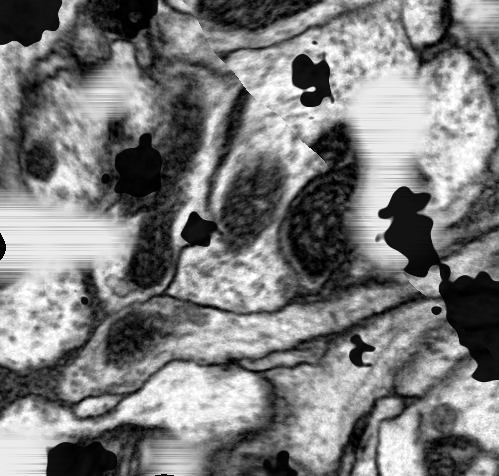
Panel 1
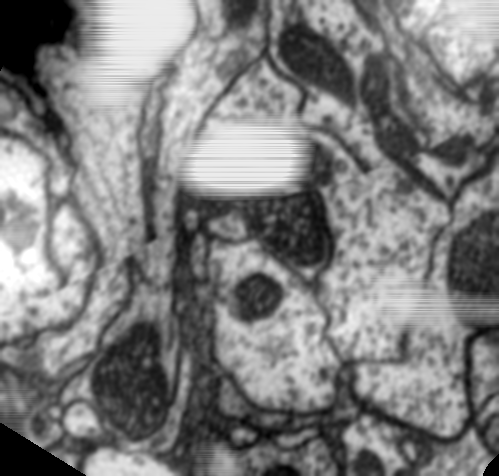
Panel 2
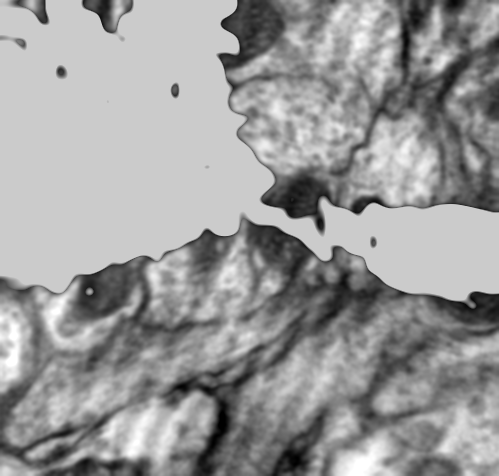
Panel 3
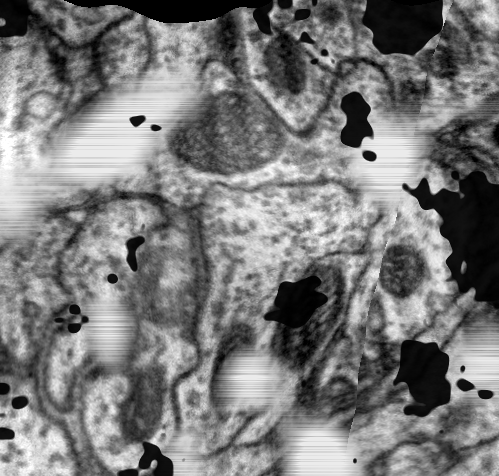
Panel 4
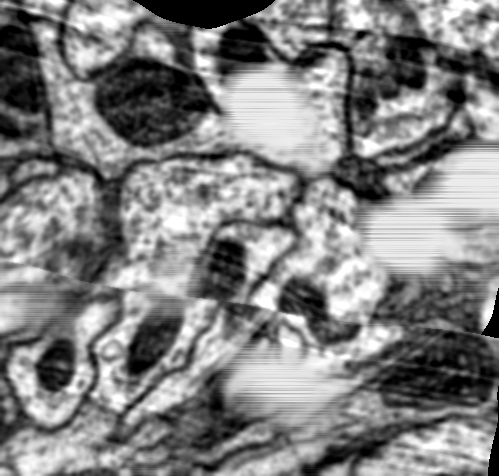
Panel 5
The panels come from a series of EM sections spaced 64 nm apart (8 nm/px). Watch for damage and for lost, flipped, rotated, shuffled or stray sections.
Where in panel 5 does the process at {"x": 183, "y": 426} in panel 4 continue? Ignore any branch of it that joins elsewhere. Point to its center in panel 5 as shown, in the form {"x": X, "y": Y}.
{"x": 164, "y": 210}

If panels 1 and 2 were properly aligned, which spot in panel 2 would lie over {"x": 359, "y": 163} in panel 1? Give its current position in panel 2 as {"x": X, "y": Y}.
{"x": 286, "y": 254}

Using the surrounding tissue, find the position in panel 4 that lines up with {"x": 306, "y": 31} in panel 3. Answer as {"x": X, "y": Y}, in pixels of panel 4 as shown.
{"x": 311, "y": 132}

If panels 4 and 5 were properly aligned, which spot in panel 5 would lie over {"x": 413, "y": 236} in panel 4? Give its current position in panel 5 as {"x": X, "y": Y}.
{"x": 319, "y": 278}

